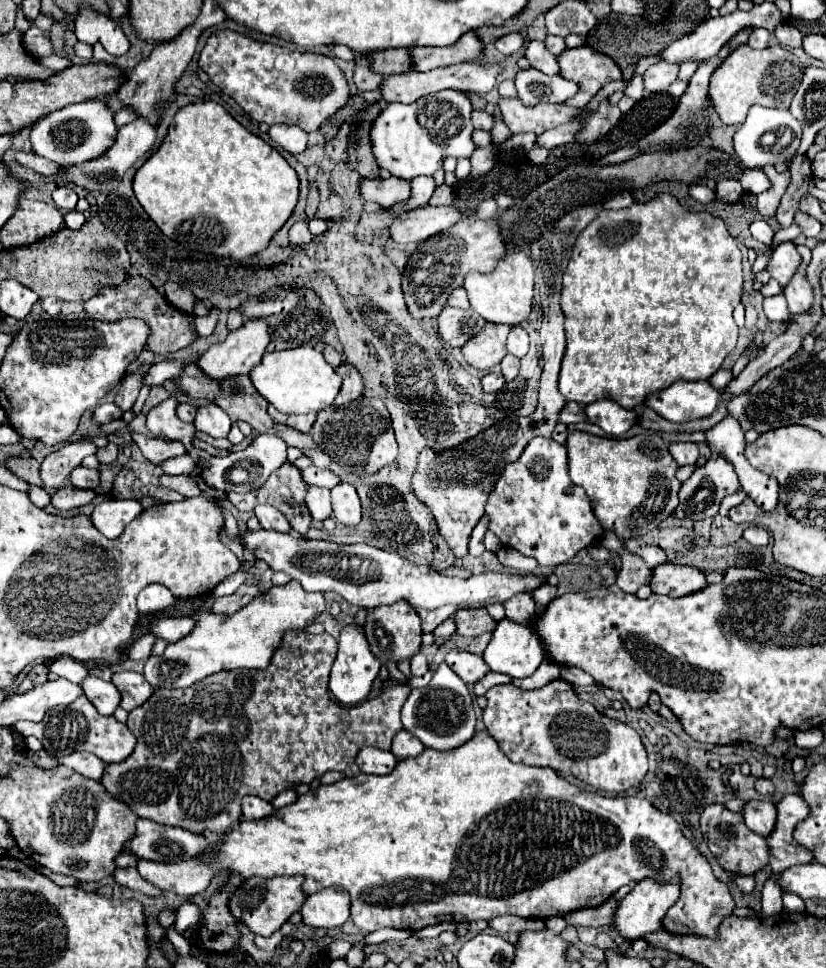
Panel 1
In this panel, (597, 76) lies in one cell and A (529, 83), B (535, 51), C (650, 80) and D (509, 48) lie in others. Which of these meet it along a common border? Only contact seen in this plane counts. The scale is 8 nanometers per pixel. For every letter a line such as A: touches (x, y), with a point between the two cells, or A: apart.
A: touches (574, 83)
B: touches (558, 65)
C: apart
D: apart

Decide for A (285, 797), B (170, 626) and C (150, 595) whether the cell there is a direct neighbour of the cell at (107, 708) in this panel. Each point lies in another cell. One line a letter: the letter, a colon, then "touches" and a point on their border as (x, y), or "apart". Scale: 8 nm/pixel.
A: apart
B: apart
C: apart

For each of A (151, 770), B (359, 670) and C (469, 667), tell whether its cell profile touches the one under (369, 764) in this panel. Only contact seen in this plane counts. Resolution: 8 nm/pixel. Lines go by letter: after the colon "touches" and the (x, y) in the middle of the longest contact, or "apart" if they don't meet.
A: touches (371, 746)
B: apart
C: apart

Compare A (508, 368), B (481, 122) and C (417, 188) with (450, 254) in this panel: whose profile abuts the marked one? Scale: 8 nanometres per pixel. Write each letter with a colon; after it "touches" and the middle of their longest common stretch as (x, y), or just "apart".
A: apart
B: apart
C: apart

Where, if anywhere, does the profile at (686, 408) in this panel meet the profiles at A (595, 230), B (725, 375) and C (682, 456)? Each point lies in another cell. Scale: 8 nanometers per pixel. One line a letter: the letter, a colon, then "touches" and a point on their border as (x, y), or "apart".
A: touches (672, 384)
B: touches (713, 385)
C: apart

